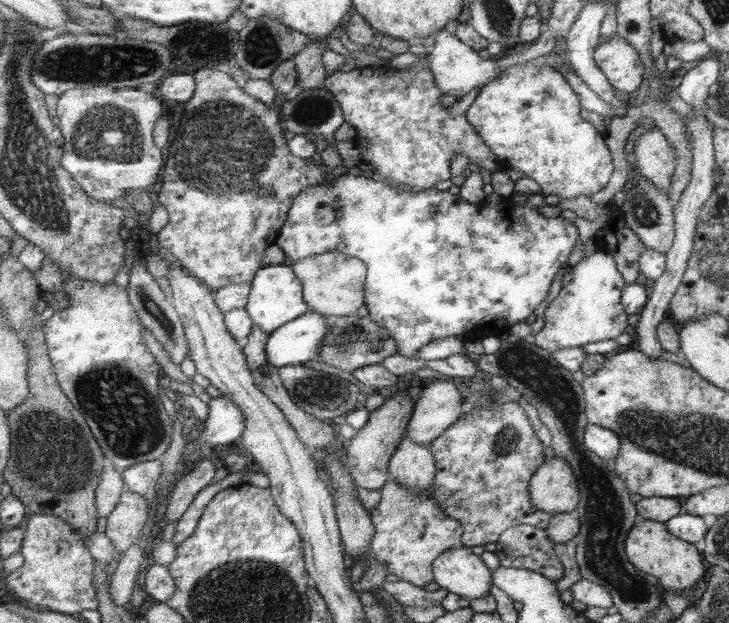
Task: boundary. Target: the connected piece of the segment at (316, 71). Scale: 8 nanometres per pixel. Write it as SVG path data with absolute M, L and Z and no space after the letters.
M321 38L317 41L313 39L303 52L294 56L297 71L299 71L299 82L297 86L300 90L321 88L324 86L328 76L327 68L323 60L323 52L328 50L327 44L321 42Z

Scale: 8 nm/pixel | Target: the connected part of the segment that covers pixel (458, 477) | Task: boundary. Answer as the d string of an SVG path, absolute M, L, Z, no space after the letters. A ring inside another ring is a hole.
M495 402L491 408L471 409L461 416L461 420L444 435L436 438L429 447L436 456L438 472L433 482L433 498L441 502L443 510L463 524L465 532L461 544L465 547L496 543L508 528L520 524L530 524L542 529L550 525L553 513L537 509L530 495L533 475L548 459L545 445L537 436L529 420L528 413L519 402Z

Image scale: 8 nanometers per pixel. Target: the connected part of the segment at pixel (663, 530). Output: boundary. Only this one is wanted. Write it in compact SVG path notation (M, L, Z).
M640 519L625 540L625 551L638 569L657 578L662 589L687 590L693 584L704 582L709 572L709 565L697 546L675 536L668 524L661 521Z

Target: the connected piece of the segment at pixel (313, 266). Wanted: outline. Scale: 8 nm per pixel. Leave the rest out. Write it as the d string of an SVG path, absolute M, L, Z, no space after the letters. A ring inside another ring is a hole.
M335 251L294 261L292 264L305 288L305 300L318 313L328 317L343 317L365 306L368 268L361 259Z

